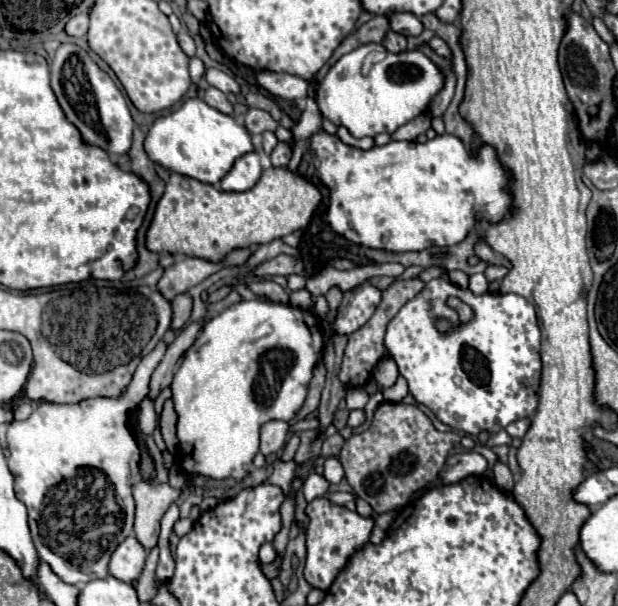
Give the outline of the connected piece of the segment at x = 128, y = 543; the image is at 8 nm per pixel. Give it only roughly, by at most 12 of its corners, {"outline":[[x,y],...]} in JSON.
{"outline":[[126,537],[112,553],[110,575],[124,583],[140,577],[144,547]]}

